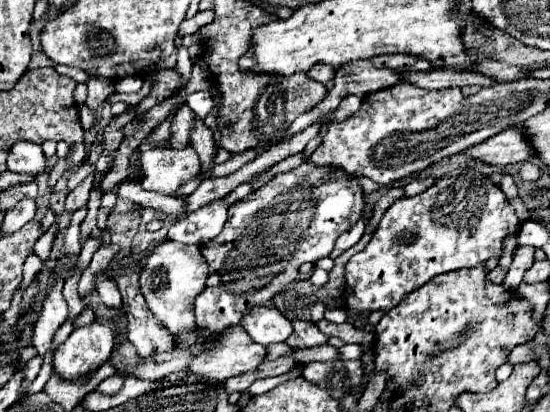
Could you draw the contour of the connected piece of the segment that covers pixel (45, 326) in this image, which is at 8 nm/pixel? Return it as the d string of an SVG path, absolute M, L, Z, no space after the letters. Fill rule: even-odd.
M61 278L51 281L52 287L47 291L39 321L35 323L35 333L33 333L33 347L37 349L39 357L45 357L51 335L61 327L61 323L67 319L67 303L62 295L64 280Z

